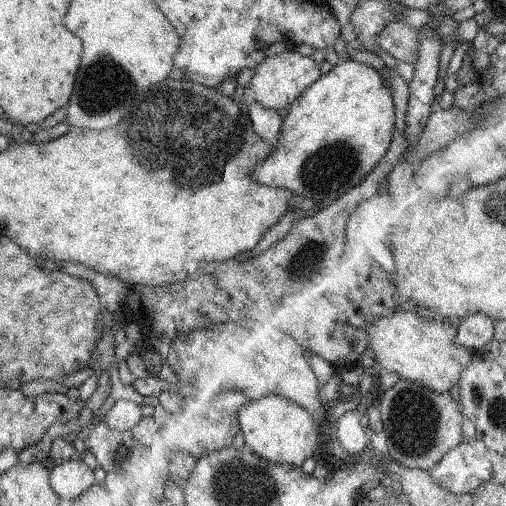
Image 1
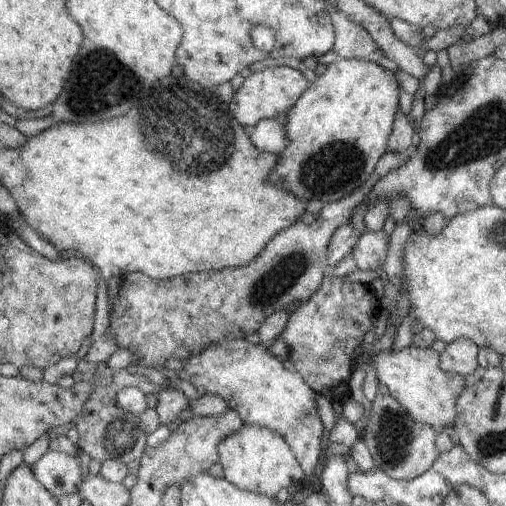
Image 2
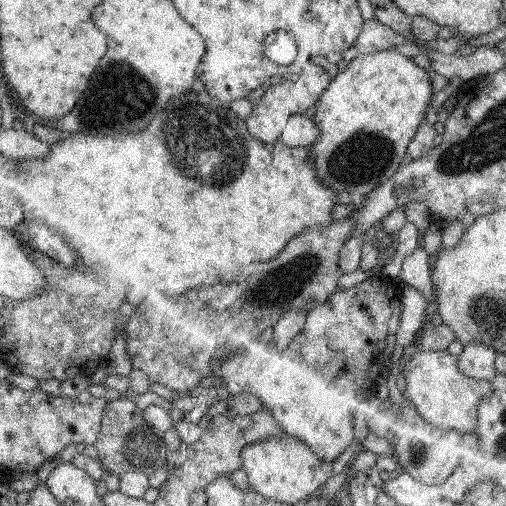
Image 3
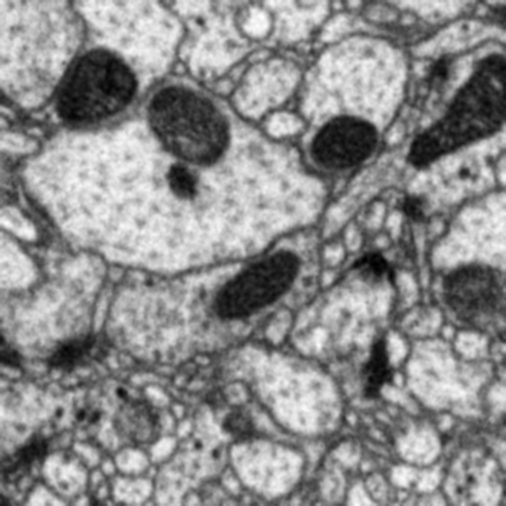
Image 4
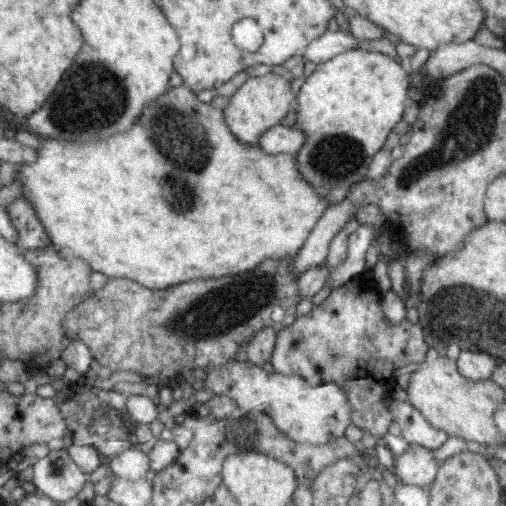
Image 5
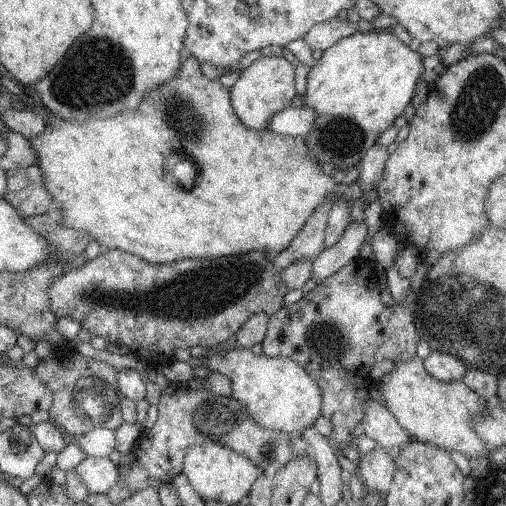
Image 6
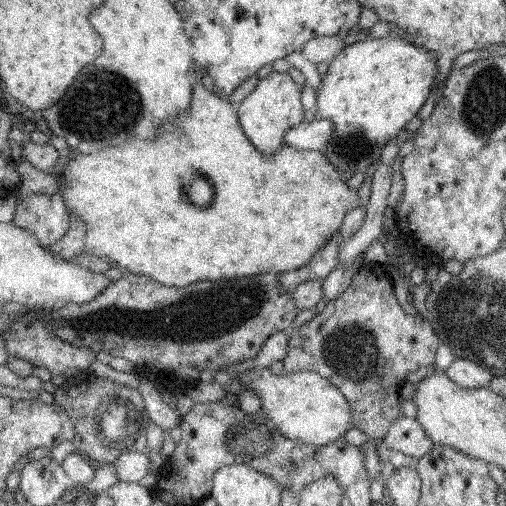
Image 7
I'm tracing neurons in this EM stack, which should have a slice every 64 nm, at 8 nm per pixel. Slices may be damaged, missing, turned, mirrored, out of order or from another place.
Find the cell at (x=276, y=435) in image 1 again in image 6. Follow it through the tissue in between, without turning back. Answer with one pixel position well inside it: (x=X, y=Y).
(x=221, y=479)

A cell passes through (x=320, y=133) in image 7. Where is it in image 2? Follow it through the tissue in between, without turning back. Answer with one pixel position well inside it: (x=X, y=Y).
(x=269, y=136)

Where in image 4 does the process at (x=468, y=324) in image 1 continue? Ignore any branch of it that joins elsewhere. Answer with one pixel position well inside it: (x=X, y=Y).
(x=470, y=345)

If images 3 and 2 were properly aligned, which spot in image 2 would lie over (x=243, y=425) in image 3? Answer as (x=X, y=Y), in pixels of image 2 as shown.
(x=217, y=426)

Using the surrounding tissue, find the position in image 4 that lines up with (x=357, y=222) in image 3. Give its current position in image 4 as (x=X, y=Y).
(x=340, y=211)

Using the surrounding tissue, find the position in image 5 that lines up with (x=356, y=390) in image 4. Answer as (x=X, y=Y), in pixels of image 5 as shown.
(x=355, y=403)

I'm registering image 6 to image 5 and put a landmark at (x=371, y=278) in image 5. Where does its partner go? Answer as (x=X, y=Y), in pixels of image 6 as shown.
(x=365, y=265)

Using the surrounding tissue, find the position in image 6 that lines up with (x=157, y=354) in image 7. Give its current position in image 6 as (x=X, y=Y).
(x=137, y=331)

